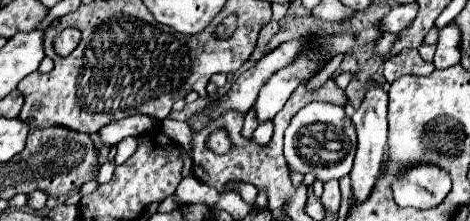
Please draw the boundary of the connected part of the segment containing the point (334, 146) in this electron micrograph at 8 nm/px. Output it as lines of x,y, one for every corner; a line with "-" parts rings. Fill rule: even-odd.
323,101
307,103
295,113
285,131
285,159
293,171
315,173
319,181
341,179
353,167
353,157
357,149
357,135
353,121
345,115
343,107

